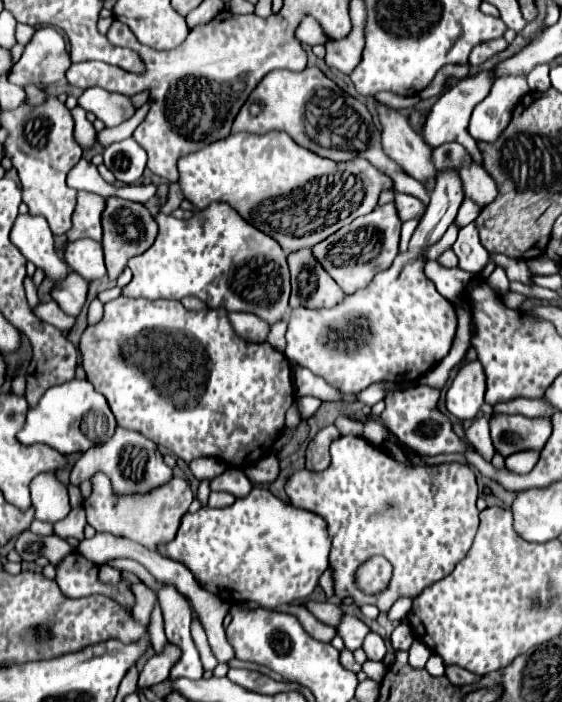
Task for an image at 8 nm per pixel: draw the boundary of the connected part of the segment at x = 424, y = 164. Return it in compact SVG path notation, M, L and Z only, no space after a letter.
M379 106L379 118L383 124L383 150L387 156L399 162L407 174L421 184L433 180L437 176L433 150L423 142L421 134L409 126L407 118L385 106Z

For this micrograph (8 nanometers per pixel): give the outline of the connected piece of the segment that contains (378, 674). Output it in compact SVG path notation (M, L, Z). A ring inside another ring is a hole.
M367 660L367 664L363 664L363 672L365 672L371 680L375 680L375 682L383 682L387 668L385 668L383 662L371 662L371 660Z

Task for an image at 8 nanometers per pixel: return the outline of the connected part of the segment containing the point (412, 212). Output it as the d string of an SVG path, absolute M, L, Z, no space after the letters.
M395 194L395 204L399 206L399 216L403 220L411 220L411 218L417 218L421 220L427 212L427 204L423 204L419 198L415 196L409 196L409 194Z

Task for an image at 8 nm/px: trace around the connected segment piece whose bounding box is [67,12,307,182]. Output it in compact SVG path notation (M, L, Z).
M221 12L207 26L195 26L185 42L173 50L139 48L135 34L121 22L115 22L109 28L107 38L115 46L127 46L139 52L147 66L147 74L131 74L119 66L109 66L103 62L79 62L71 64L67 70L67 80L83 90L101 86L119 94L137 94L149 88L153 104L147 118L133 132L133 138L149 156L147 168L169 182L177 182L179 178L179 156L191 154L231 134L235 116L263 76L271 70L301 72L307 62L299 40L283 30L283 18L279 18L279 14L259 18L257 14L235 16Z

